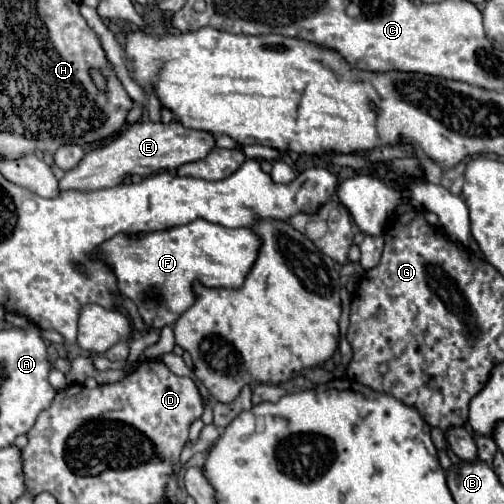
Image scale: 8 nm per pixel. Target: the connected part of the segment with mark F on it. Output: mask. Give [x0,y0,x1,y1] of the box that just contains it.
[101,219,261,329]

